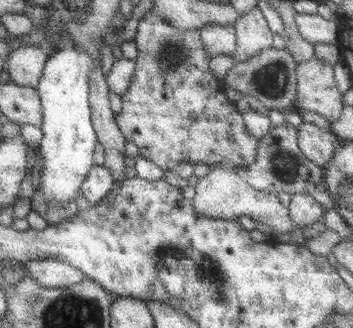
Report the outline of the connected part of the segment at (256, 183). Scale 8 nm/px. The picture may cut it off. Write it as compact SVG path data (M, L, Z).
M284 123L272 129L260 139L257 149L257 161L246 166L242 171L245 180L260 191L278 194L281 191L294 194L304 194L313 197L322 205L324 210L334 209L334 201L328 195L326 183L322 183L322 166L310 160L297 142L298 131L291 124Z

